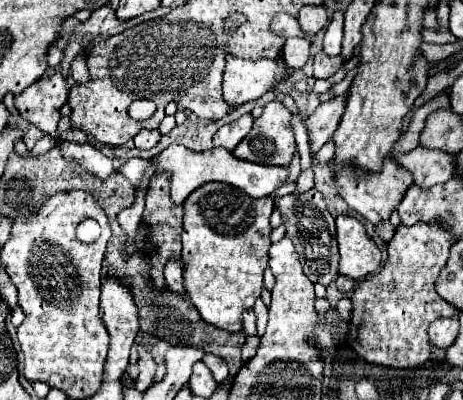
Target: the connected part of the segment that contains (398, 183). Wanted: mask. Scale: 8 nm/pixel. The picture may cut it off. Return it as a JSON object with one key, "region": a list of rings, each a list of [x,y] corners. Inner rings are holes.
{"region":[[[391,158],[389,162],[383,162],[383,170],[379,174],[367,174],[363,168],[357,168],[357,164],[337,164],[333,168],[333,182],[337,186],[339,196],[357,210],[363,218],[377,224],[381,220],[389,220],[391,210],[399,204],[405,190],[413,184],[411,172],[407,172],[403,166],[395,164]]]}

